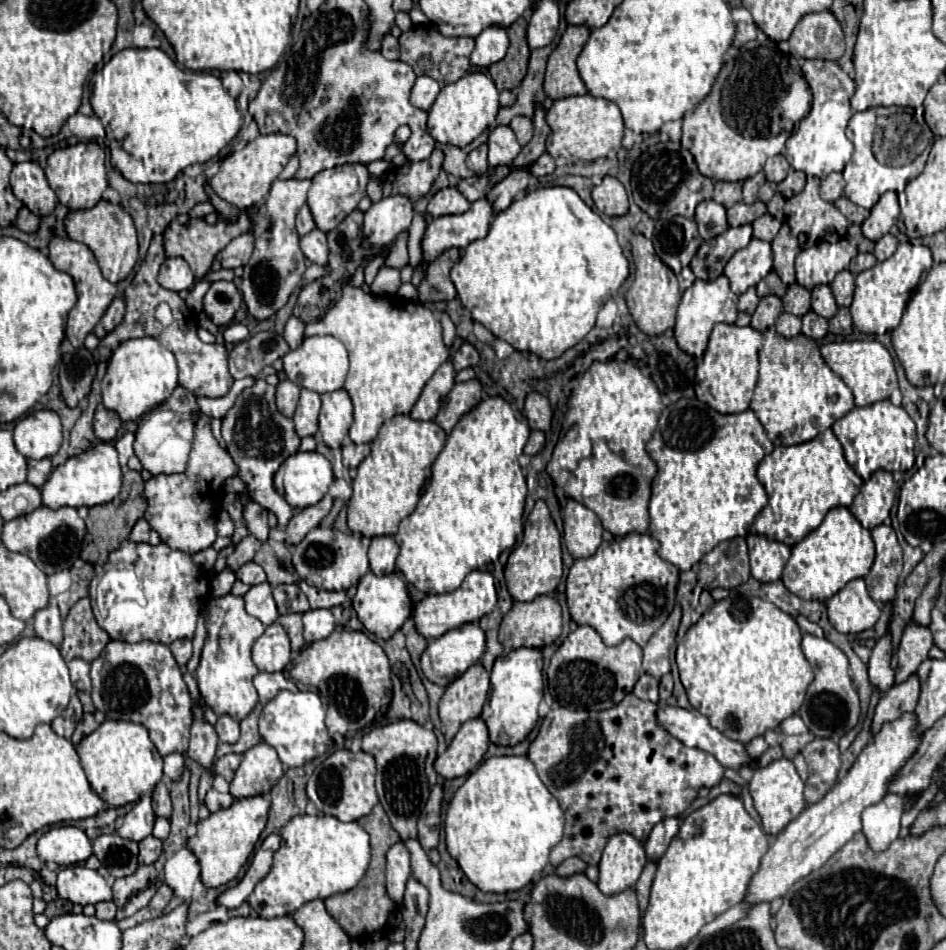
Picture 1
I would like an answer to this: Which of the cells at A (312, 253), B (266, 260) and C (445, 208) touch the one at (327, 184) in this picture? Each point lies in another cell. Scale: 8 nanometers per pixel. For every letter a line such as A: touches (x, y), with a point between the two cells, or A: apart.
A: touches (321, 230)
B: touches (308, 191)
C: apart

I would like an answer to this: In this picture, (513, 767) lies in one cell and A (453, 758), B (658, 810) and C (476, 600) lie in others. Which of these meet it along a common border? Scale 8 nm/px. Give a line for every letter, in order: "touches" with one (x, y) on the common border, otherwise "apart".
A: touches (475, 769)
B: touches (557, 801)
C: apart

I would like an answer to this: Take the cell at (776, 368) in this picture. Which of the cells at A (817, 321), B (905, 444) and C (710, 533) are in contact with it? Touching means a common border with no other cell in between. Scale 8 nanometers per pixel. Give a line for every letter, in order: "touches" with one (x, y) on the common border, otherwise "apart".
A: touches (809, 337)
B: touches (843, 416)
C: touches (763, 426)

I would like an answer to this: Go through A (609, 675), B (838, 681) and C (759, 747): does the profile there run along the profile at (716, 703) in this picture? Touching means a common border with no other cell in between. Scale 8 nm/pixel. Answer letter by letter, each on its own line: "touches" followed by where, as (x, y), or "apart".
A: apart
B: touches (811, 667)
C: touches (753, 738)

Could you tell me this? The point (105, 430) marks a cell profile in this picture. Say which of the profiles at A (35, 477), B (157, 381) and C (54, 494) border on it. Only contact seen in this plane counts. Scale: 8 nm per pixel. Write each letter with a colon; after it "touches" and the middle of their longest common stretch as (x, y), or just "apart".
A: apart
B: touches (112, 411)
C: touches (105, 441)

